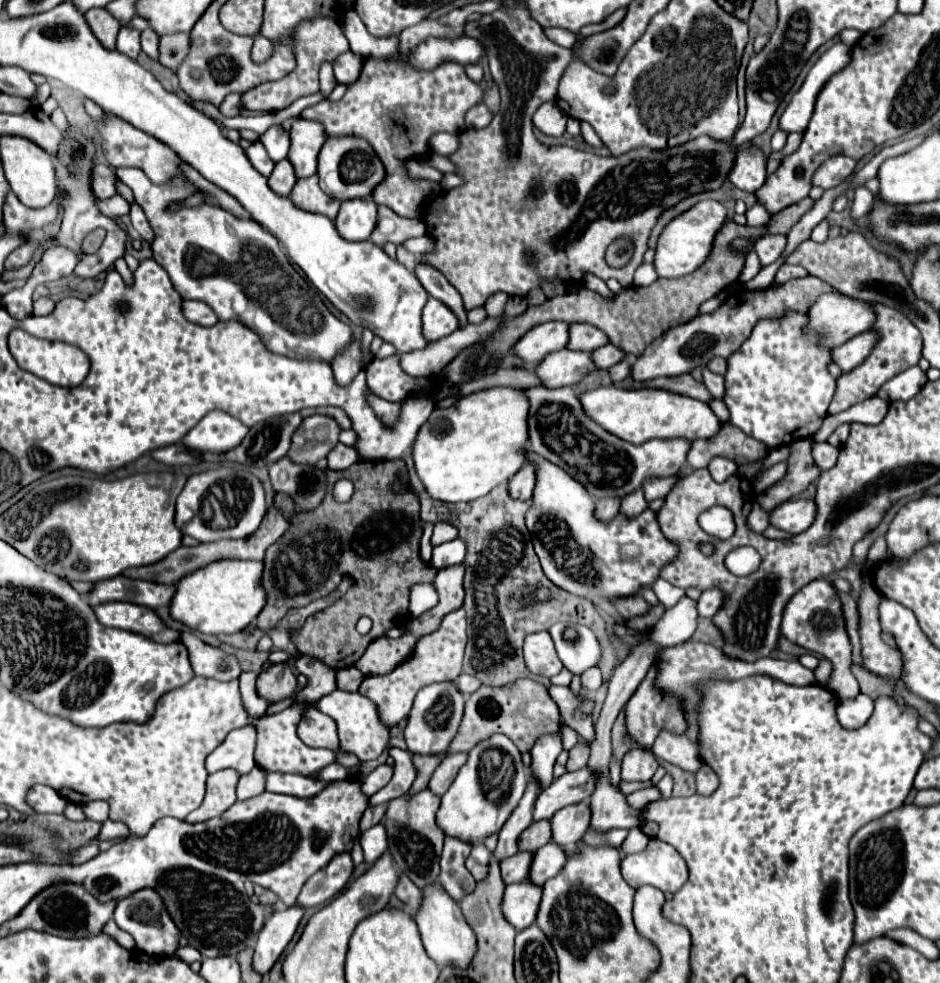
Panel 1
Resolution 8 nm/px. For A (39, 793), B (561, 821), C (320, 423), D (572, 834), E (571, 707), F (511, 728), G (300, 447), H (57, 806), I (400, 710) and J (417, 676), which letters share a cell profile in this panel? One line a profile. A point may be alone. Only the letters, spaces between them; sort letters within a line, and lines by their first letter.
A H
B D
C G
E
F
I J

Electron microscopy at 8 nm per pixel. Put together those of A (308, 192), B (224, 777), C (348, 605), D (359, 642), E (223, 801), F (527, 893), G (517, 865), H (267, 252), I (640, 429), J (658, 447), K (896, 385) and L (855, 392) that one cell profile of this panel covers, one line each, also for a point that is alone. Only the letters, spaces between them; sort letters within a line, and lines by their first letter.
A
B E
C D
F
G
H
I
J
K
L

